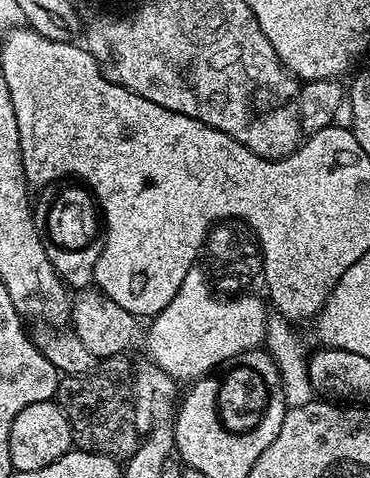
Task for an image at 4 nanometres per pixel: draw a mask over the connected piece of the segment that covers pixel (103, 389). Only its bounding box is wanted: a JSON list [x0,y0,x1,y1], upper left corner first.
[56,355,140,459]

